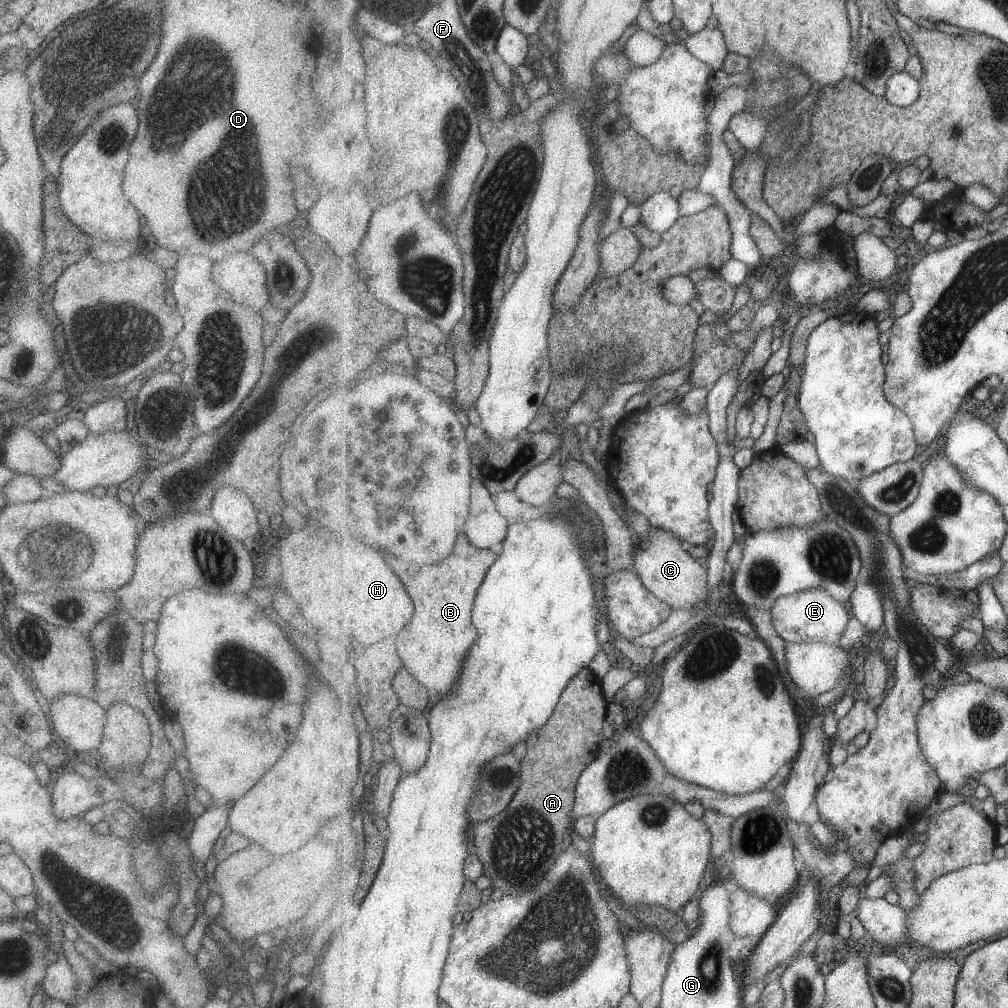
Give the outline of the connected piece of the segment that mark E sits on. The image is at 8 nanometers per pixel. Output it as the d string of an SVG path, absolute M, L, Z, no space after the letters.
M811 587L804 591L781 596L773 605L772 613L775 628L787 643L827 643L828 645L836 647L852 617L849 604L845 604L839 599L836 599L828 590L821 587Z

